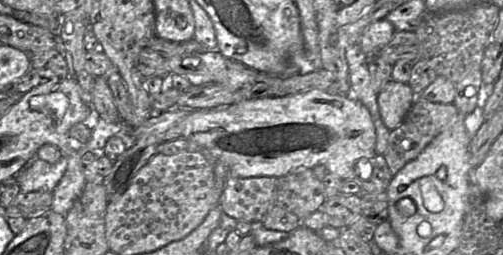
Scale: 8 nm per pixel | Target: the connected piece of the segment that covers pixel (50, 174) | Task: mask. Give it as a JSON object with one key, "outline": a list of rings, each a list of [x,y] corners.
{"outline":[[[35,157],[16,176],[21,192],[52,192],[68,166],[67,157],[50,164]]]}

